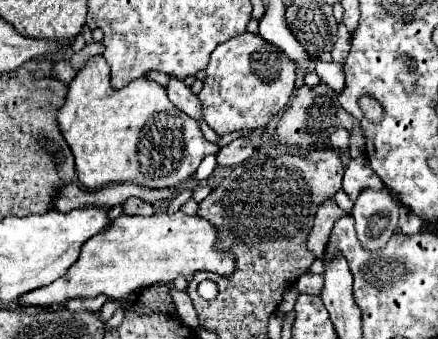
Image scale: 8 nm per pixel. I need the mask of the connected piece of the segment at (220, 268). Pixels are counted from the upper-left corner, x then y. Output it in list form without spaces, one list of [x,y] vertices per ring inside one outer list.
[[[121,214],[111,226],[81,246],[77,262],[67,270],[63,278],[43,288],[31,290],[17,298],[17,306],[51,306],[65,304],[71,298],[95,298],[105,294],[109,298],[125,300],[141,286],[167,284],[179,274],[191,278],[197,270],[217,272],[221,276],[231,274],[235,266],[233,254],[223,254],[217,244],[217,230],[199,216],[153,214],[153,216],[127,216]]]

